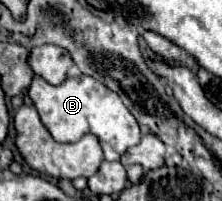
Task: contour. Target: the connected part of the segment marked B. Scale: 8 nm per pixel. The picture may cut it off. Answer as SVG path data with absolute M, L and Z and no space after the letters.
M81 75L81 77L67 77L61 85L51 85L41 77L33 77L29 85L29 97L41 117L41 123L59 143L75 143L85 133L93 133L99 137L103 155L107 161L119 161L119 157L133 145L139 143L141 131L135 117L123 105L123 101L107 89L101 81Z

